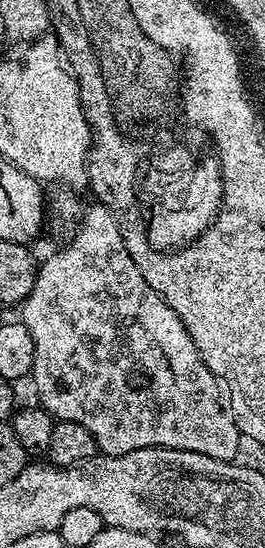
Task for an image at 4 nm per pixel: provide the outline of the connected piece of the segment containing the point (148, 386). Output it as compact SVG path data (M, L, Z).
M94 204L90 211L81 215L77 223L78 231L71 238L63 250L58 250L46 263L38 266L38 275L34 281L34 287L26 301L21 303L20 320L32 332L34 344L34 390L38 393L41 409L47 410L59 422L75 422L84 424L88 432L96 440L99 451L103 455L124 456L128 452L136 452L144 448L156 448L163 446L169 450L187 450L188 452L200 452L204 456L212 456L221 462L235 461L239 456L238 442L240 435L236 424L230 418L227 403L224 401L224 391L219 379L215 378L213 372L206 367L196 344L192 344L192 336L184 328L180 316L168 308L168 304L155 290L150 287L148 280L140 276L140 268L128 256L128 248L124 248L124 240L120 236L118 221L114 219L114 213L101 204Z

